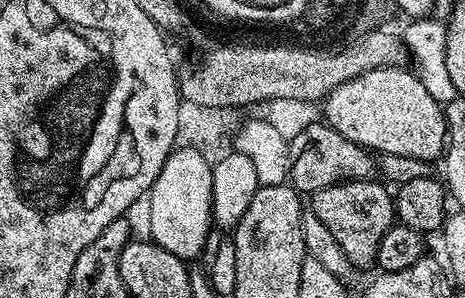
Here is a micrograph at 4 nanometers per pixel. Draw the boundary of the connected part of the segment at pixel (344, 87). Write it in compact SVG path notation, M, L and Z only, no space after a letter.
M385 66L364 72L336 88L324 99L324 121L340 136L379 155L408 156L433 163L443 157L448 131L443 103L430 95L413 69Z

